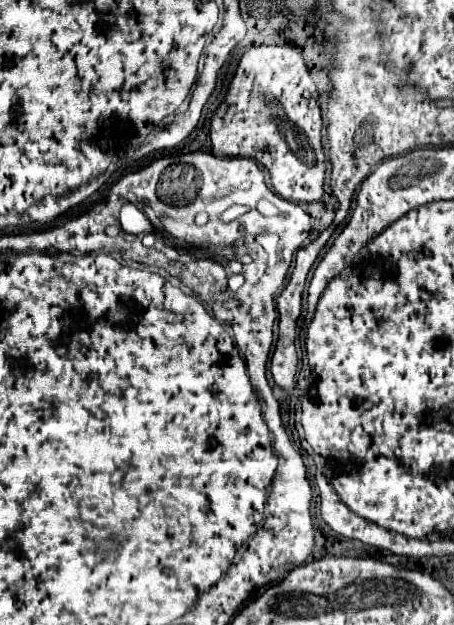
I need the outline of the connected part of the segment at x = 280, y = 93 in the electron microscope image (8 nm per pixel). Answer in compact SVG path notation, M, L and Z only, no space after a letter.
M256 46L250 48L230 82L222 108L216 110L210 124L212 148L220 156L246 156L260 162L272 174L274 190L292 202L314 202L322 198L326 156L322 152L322 116L318 90L308 74L300 52L290 46Z

